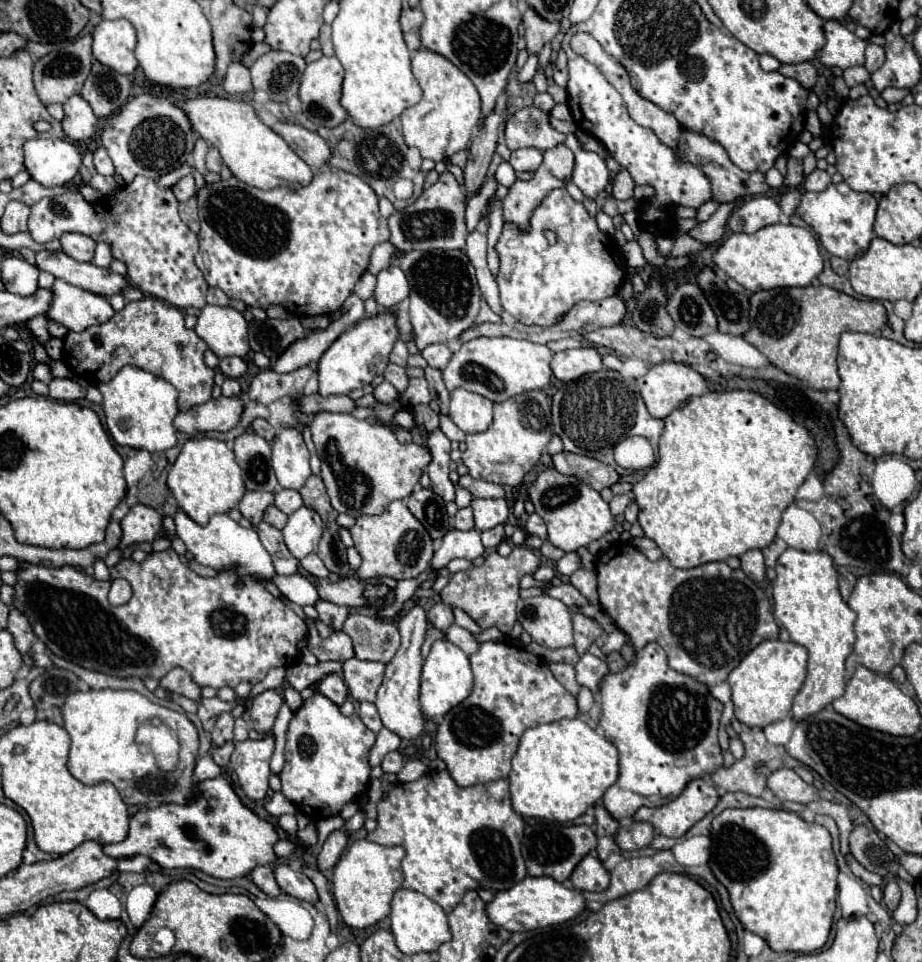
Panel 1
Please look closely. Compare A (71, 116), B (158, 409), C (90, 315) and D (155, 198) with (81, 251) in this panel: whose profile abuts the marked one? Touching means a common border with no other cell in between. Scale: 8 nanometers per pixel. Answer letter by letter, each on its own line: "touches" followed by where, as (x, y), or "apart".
A: apart
B: apart
C: apart
D: touches (78, 232)

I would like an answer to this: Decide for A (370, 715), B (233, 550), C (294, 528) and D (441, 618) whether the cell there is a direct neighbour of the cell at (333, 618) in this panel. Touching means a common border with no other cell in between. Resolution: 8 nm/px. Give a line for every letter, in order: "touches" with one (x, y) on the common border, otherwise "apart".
A: apart
B: apart
C: apart
D: apart

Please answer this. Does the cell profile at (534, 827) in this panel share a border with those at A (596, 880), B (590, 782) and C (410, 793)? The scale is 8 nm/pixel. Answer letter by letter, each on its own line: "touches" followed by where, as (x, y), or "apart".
A: touches (579, 862)
B: touches (545, 819)
C: touches (525, 865)

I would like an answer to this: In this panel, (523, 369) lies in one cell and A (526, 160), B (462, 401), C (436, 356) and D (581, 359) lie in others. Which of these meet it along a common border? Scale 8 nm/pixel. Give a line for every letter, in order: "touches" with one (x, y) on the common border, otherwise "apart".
A: apart
B: touches (471, 392)
C: touches (448, 361)
D: touches (550, 366)

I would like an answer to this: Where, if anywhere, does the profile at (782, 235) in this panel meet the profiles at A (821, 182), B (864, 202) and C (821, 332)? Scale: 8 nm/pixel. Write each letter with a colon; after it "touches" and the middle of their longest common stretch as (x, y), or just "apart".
A: apart
B: touches (816, 236)
C: touches (782, 287)

